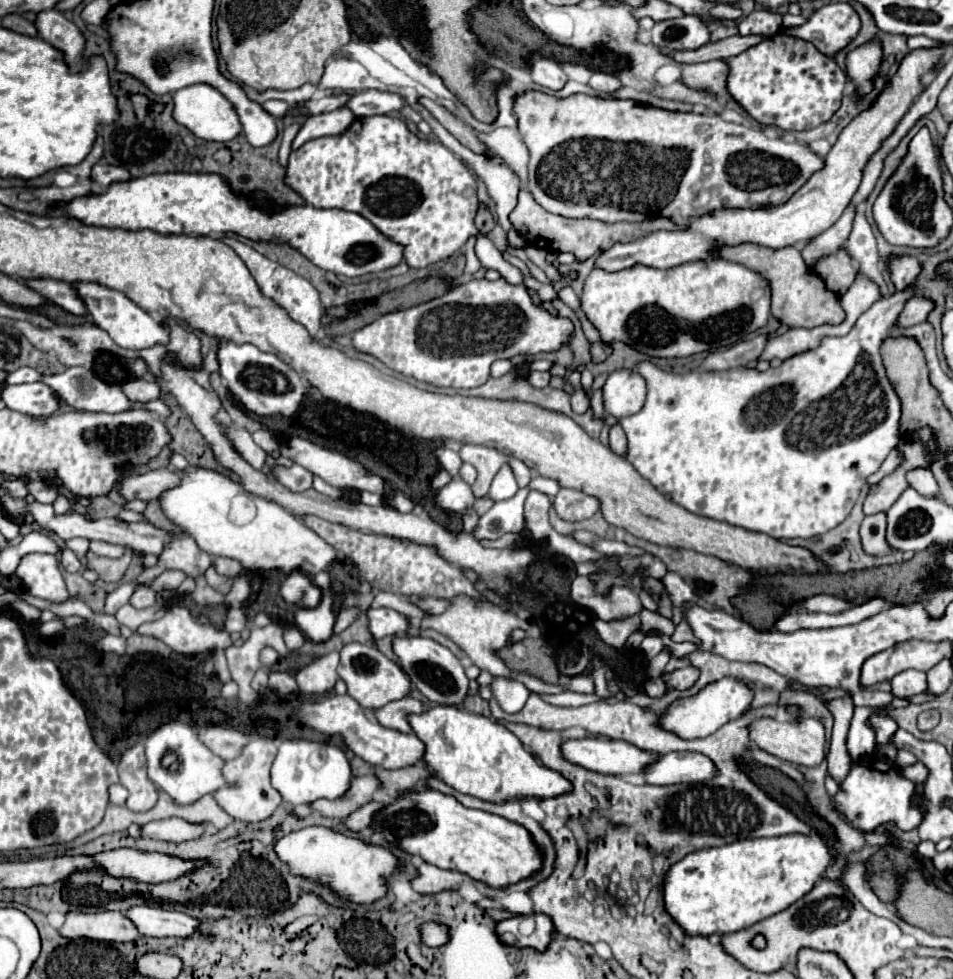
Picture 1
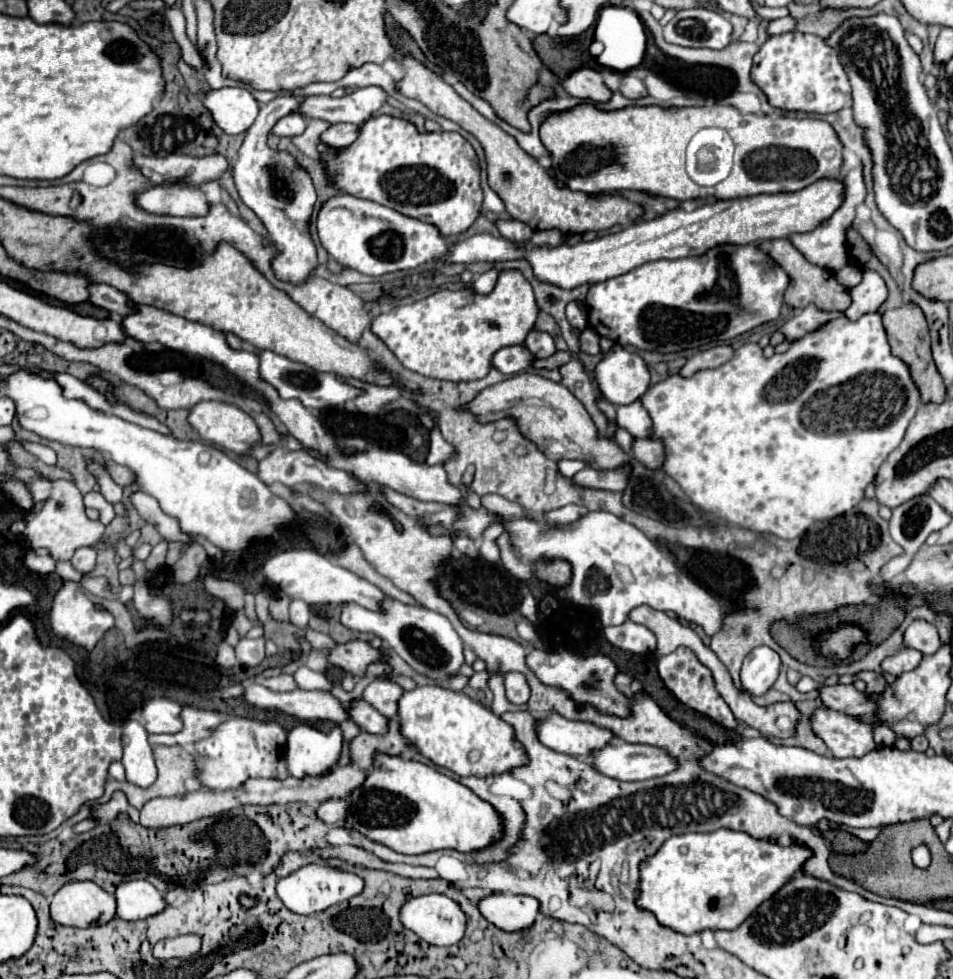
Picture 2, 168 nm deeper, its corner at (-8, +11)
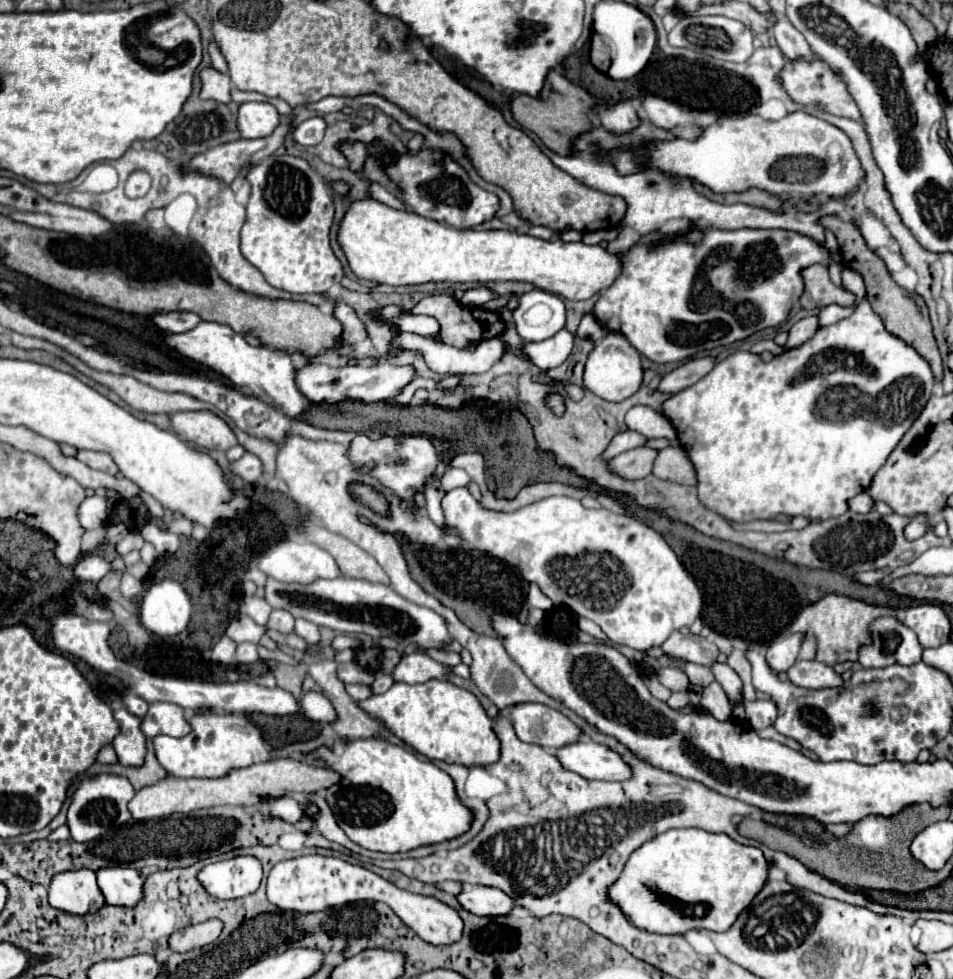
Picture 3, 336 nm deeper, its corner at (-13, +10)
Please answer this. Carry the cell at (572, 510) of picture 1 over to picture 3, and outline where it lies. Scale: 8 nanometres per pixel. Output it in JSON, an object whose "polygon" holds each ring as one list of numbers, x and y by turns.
{"polygon":[[647,446,633,448,633,450,627,450,619,456,615,456,613,460,609,460,609,468,613,472,619,472,619,476,629,478,629,480,645,478,653,470,653,462,657,458,657,452,659,450,653,450]]}

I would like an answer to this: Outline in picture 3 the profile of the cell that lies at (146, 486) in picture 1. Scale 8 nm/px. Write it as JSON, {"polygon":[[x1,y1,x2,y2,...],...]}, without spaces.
{"polygon":[[77,450,75,454,77,460,81,460,83,464,87,464,93,470,101,470,101,472,109,472,109,474,117,474,117,466,111,460,111,456,107,456,105,452,93,452,93,450]]}

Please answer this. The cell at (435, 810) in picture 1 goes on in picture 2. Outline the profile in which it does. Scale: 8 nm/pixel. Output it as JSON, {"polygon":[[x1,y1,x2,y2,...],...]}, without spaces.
{"polygon":[[378,753,374,769,368,771,366,783,362,787,358,787,358,791,354,791,348,797,352,805,346,817,346,825,354,831,360,831,372,841,380,841,388,845,390,849,398,853,416,855,416,853,430,853,430,851,440,851,440,849,454,849,460,853,470,853,470,851,480,851,504,837,502,817,490,803,474,795,468,787,464,787,456,779,428,765,422,765,418,761]]}

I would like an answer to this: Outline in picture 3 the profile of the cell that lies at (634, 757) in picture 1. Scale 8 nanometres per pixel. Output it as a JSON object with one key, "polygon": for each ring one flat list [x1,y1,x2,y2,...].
{"polygon":[[537,702,513,704,509,720,519,740,539,744,541,748,561,748,563,744,573,744,581,734,567,716]]}

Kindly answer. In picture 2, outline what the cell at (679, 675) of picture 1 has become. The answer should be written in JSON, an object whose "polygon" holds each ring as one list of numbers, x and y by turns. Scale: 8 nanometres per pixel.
{"polygon":[[678,647,674,653,666,655,666,657,660,657,658,659,658,673,664,681,664,685,688,707,712,717,716,723,724,725,726,729,732,729,736,731,738,729,738,719,734,717,734,713,730,711,730,707,726,705,726,701,722,699,722,695,716,691,714,687,714,677,712,677,712,671,702,665,698,661,698,657,688,649,688,647]]}

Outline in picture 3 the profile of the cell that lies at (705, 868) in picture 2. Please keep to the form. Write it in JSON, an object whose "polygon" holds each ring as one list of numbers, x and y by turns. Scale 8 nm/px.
{"polygon":[[673,828,643,842,631,852,619,878,607,888,611,904,619,906,623,916,637,928,653,934,685,934,687,930,705,928,725,932,743,908,751,904,755,892,763,888,767,880,769,864,759,848,743,846,723,834,703,832,699,828]]}

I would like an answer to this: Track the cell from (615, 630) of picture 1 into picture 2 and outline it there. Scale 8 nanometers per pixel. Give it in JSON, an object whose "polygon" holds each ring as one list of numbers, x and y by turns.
{"polygon":[[624,621,622,625,604,627,604,635,614,647,620,647,630,653,646,653,646,651,654,651,656,647,654,633,632,621]]}

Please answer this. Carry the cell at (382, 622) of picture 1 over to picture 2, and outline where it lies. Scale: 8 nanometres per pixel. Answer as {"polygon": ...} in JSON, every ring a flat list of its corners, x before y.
{"polygon":[[290,549,274,555,264,565,264,575,276,583,282,593,286,593,290,599,302,599,308,605,328,605,328,603,356,603,368,611,384,611,382,603,386,595,368,583,366,579,330,563,328,557,320,555,314,549]]}

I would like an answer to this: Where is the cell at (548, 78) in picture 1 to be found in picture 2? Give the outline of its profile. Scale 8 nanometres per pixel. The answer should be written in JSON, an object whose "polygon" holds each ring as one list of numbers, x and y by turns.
{"polygon":[[580,67,570,71,564,79,560,79,560,85,564,87,566,93,584,101,600,103,610,99,610,89,602,83,600,73,590,67]]}

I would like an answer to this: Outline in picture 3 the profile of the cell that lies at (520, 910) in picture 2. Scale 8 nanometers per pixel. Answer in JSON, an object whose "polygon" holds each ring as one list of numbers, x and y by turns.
{"polygon":[[465,886,457,894,457,900,467,912,477,916,503,916,515,906,505,892,489,886]]}

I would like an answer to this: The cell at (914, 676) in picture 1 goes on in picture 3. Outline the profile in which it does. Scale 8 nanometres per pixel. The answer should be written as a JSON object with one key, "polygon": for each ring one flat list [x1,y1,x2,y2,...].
{"polygon":[[881,616,869,624,871,642,859,646,859,664,863,668,885,668,893,662,897,664,917,664,921,662,921,644,911,628,907,628,903,622,899,622,893,616]]}

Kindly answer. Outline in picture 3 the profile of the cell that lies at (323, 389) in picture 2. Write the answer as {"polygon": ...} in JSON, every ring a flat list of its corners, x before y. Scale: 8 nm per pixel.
{"polygon":[[329,356,329,360,323,360,319,368,297,368,297,384,305,398,311,402,329,402,337,404,343,400,361,400,361,402,379,402,389,400,417,378,417,370,411,364,393,364,387,358,381,358,381,364,351,364,351,368,335,368,335,356]]}

